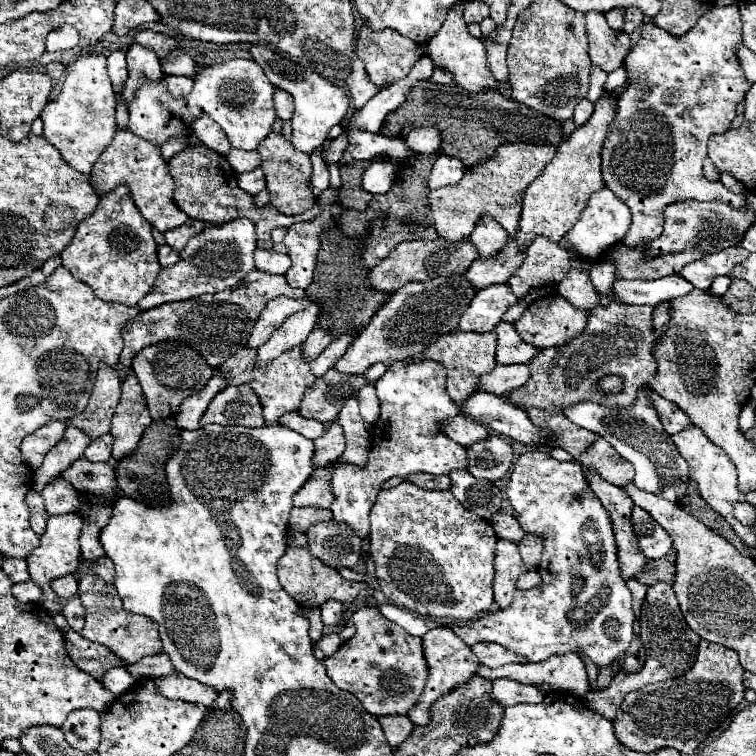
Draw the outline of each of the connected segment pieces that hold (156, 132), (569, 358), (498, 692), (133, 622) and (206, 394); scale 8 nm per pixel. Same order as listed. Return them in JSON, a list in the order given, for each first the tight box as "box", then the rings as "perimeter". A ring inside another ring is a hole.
[{"box":[128,60,276,150],"perimeter":[[[228,60],[228,62],[222,62],[222,64],[206,66],[202,72],[198,72],[196,78],[194,78],[194,88],[186,98],[172,98],[164,78],[160,82],[140,84],[134,92],[134,100],[128,104],[128,128],[136,136],[140,136],[140,138],[144,138],[144,140],[148,140],[156,146],[162,146],[166,140],[170,140],[172,136],[176,136],[180,132],[180,122],[186,126],[186,130],[190,130],[192,122],[196,118],[200,118],[200,112],[204,112],[216,124],[220,124],[220,128],[226,132],[226,136],[228,136],[228,140],[234,148],[256,150],[258,144],[270,134],[272,122],[276,120],[272,94],[274,94],[274,86],[270,84],[266,74],[262,72],[262,68],[254,60]]]},{"box":[510,302,656,458],"perimeter":[[[620,302],[592,308],[588,324],[580,336],[570,340],[570,344],[542,350],[528,364],[532,376],[510,396],[510,402],[522,408],[538,428],[550,428],[558,436],[556,444],[578,458],[588,446],[596,442],[598,436],[574,426],[564,418],[560,408],[580,400],[594,400],[608,408],[624,408],[626,404],[630,406],[634,402],[638,388],[646,386],[656,372],[656,360],[652,356],[652,346],[656,342],[652,310],[652,306],[628,306]],[[608,374],[622,378],[624,388],[620,394],[604,394],[598,390],[598,380]]]},{"box":[490,678,544,708],"perimeter":[[[500,678],[500,680],[494,680],[494,688],[490,692],[490,698],[494,698],[494,702],[498,702],[506,708],[506,706],[522,704],[522,702],[524,704],[526,702],[538,704],[544,700],[544,694],[534,686],[518,686],[518,682]]]},{"box":[78,568,162,664],"perimeter":[[[88,568],[78,570],[78,582],[80,582],[78,596],[86,610],[86,624],[80,630],[82,638],[108,646],[116,656],[120,656],[122,660],[126,660],[130,664],[138,662],[144,656],[154,656],[162,650],[162,642],[158,636],[158,624],[154,624],[154,620],[150,620],[146,616],[126,612],[122,608],[122,600],[118,596],[114,584],[104,582],[96,572],[92,572]]]},{"box":[174,374,226,430],"perimeter":[[[214,374],[206,388],[202,388],[200,392],[196,392],[194,396],[186,398],[182,404],[180,404],[180,410],[178,414],[174,416],[178,428],[182,430],[198,430],[200,428],[200,418],[206,410],[206,406],[210,404],[210,400],[226,386],[226,380],[222,380],[222,374]]]}]

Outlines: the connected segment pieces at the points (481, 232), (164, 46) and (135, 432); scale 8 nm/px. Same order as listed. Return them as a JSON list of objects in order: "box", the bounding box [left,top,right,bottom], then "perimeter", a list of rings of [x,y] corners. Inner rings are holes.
[{"box":[470,216,508,258],"perimeter":[[[482,216],[470,234],[470,242],[478,248],[480,258],[490,258],[498,254],[508,240],[508,232],[492,218],[492,216]]]},{"box":[136,30,180,58],"perimeter":[[[144,30],[144,32],[138,32],[136,34],[136,44],[142,44],[150,50],[154,50],[158,54],[158,58],[164,58],[168,56],[170,52],[176,52],[180,50],[178,48],[178,40],[176,38],[170,38],[166,34],[160,34],[160,32],[152,32],[152,30]]]},{"box":[110,370,152,460],"perimeter":[[[130,370],[126,380],[122,382],[122,396],[112,416],[112,430],[110,430],[110,434],[114,436],[112,458],[120,460],[128,452],[132,452],[138,446],[140,436],[150,422],[152,418],[148,414],[146,400],[142,396],[142,390],[138,388],[136,376]]]}]

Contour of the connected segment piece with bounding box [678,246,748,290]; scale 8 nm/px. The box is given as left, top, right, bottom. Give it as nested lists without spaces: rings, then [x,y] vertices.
[[[732,246],[732,248],[726,248],[724,252],[708,254],[702,260],[694,260],[694,262],[686,264],[682,268],[682,272],[678,272],[678,274],[684,276],[688,282],[692,282],[694,288],[708,290],[712,284],[712,278],[716,278],[720,274],[728,274],[736,264],[746,260],[746,256],[748,256],[748,252],[742,246]]]

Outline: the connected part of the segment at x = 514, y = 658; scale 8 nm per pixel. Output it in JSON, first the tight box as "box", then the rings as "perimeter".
{"box":[472,642,528,668],"perimeter":[[[494,642],[476,644],[472,648],[472,652],[488,668],[500,668],[504,664],[524,664],[528,662],[526,657],[518,656],[514,652],[508,652],[508,648],[504,648],[500,644],[494,644]]]}

